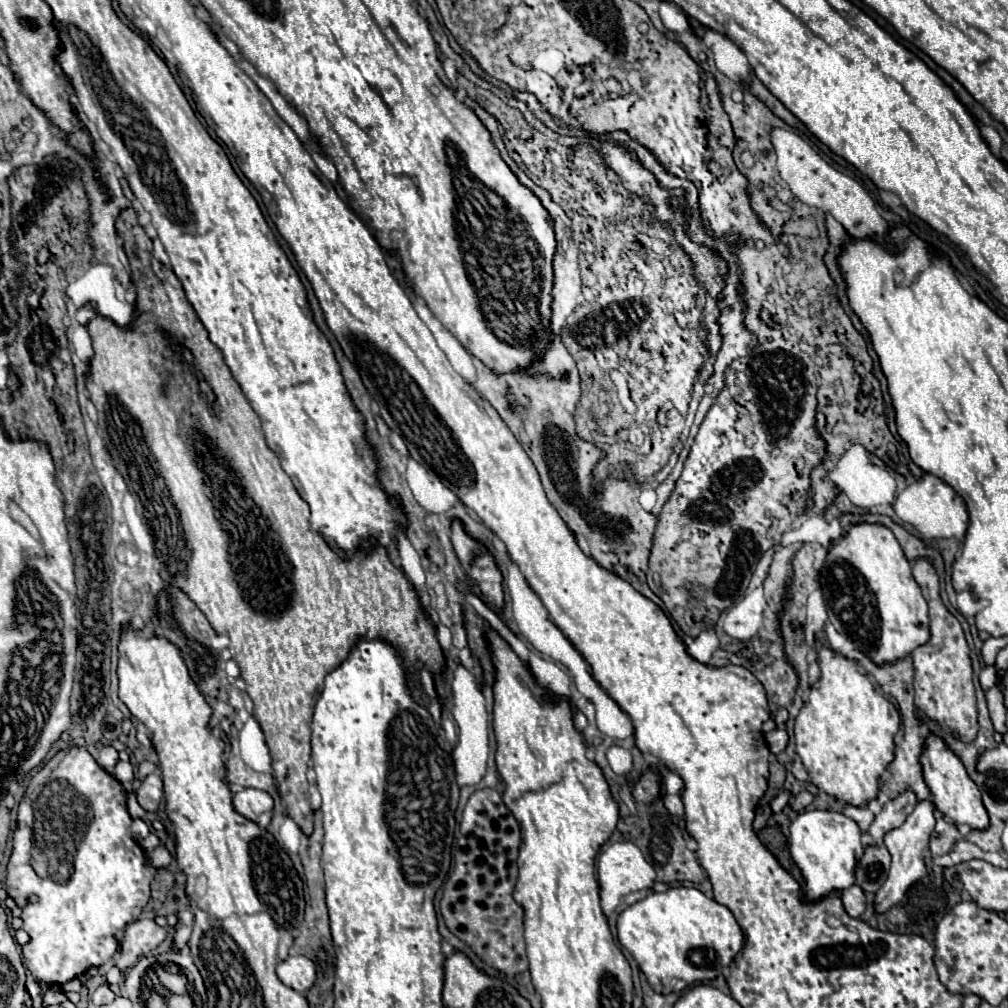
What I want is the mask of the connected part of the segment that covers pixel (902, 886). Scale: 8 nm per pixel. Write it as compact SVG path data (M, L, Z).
M920 800L916 804L914 812L904 820L902 826L886 832L884 846L888 848L888 852L892 856L892 866L890 866L890 872L888 872L888 880L876 892L876 912L886 912L894 904L898 904L904 898L906 890L914 882L918 882L922 876L926 876L926 864L924 864L922 852L928 848L934 824L936 824L936 820L934 820L934 804L930 800Z

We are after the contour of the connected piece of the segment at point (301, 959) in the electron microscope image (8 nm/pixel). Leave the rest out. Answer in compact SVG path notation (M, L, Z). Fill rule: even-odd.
M288 956L278 964L276 974L286 986L304 994L316 980L316 966L306 956Z

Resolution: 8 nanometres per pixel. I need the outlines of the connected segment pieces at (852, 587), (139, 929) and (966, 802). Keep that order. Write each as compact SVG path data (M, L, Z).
M858 524L858 526L852 526L852 530L850 530L838 544L834 544L832 548L828 548L826 562L824 562L824 580L826 580L826 586L822 588L826 606L828 606L828 618L830 618L830 622L834 624L834 628L836 628L838 632L846 634L846 636L856 644L856 648L862 650L874 664L894 664L894 662L910 656L918 646L922 646L922 644L926 644L926 642L930 640L928 604L926 604L926 600L924 600L924 596L922 596L922 592L920 592L920 588L918 588L918 584L916 584L910 568L912 568L912 566L910 566L910 562L906 560L906 556L904 556L904 552L902 552L898 540L894 538L894 534L892 534L888 528L880 526L880 524Z
M144 918L136 920L126 928L124 942L122 942L122 954L116 962L121 971L136 964L142 954L152 952L156 946L160 946L166 940L166 928L158 926L154 920Z
M928 736L926 750L924 750L920 762L924 766L924 778L926 778L928 788L932 790L932 798L934 798L936 808L956 824L964 824L972 830L986 830L988 828L988 814L982 804L982 796L980 796L978 786L966 774L966 768L958 760L958 756L938 736Z

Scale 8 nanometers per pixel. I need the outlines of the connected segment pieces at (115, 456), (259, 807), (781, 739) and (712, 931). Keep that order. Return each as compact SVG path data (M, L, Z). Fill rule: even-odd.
M132 208L124 210L116 222L118 234L124 240L124 250L130 258L130 266L132 266L132 278L136 280L136 288L138 288L138 308L140 308L140 316L136 320L136 326L132 330L128 328L120 328L114 322L110 322L108 318L96 314L90 322L88 322L88 330L94 342L94 358L90 364L90 372L86 378L86 386L90 392L90 398L98 410L98 428L100 428L100 436L106 442L106 448L112 456L112 460L116 462L116 468L120 470L120 474L124 476L128 490L132 492L134 500L136 500L136 510L138 516L142 518L146 530L152 534L154 538L154 546L156 546L156 556L158 560L164 564L160 568L160 576L168 582L174 584L176 588L182 588L182 592L186 592L186 596L190 596L190 600L194 600L194 604L204 612L204 616L208 618L208 622L212 624L212 628L216 630L216 634L228 636L230 644L228 650L232 652L232 660L238 664L240 668L240 676L246 682L246 694L250 696L254 708L252 708L252 716L258 720L264 736L266 736L266 746L270 748L270 756L272 756L272 770L274 770L274 778L278 782L278 790L280 790L280 798L286 802L286 810L288 816L300 826L300 830L310 836L312 834L312 822L314 822L314 814L310 810L310 794L308 794L308 762L310 762L310 722L312 722L312 714L314 714L314 704L320 696L322 684L326 674L330 674L334 668L338 668L338 664L342 664L342 660L346 660L346 656L350 654L350 648L354 648L354 644L358 644L358 640L382 640L388 642L390 646L394 646L400 656L402 656L402 664L408 670L408 684L412 690L412 696L418 704L428 704L428 696L424 694L422 686L418 686L418 678L416 672L410 668L416 668L416 662L422 662L422 668L426 668L430 674L442 674L444 670L444 654L442 648L436 640L436 628L434 624L428 620L428 616L422 612L420 608L420 600L416 590L410 588L404 572L400 568L396 568L390 562L390 556L384 548L376 548L372 552L366 552L366 546L362 546L360 552L356 552L356 556L352 560L342 560L336 552L330 550L330 546L324 542L324 538L314 532L308 524L308 504L300 498L300 494L296 492L292 480L286 476L286 472L280 466L278 456L266 446L264 440L264 432L260 426L260 418L256 416L256 412L252 410L250 402L246 400L246 396L242 394L238 382L234 380L234 376L230 374L230 368L224 362L222 352L210 342L208 332L204 328L204 324L200 322L200 318L196 316L192 304L188 302L180 280L160 262L154 260L152 256L152 240L146 236L146 232L142 230L142 226L138 224L138 216ZM162 330L170 332L170 338L174 338L176 344L182 344L186 348L192 350L194 358L196 358L196 370L200 372L200 376L212 386L214 394L216 394L216 410L218 414L214 416L214 410L208 408L204 404L204 400L200 398L198 392L198 380L196 376L186 368L186 364L182 364L174 352L170 350L170 338L162 334Z
M244 788L238 794L234 794L232 806L238 814L252 820L260 828L266 828L272 820L272 814L274 814L272 796L264 790L256 790L256 788Z
M776 728L776 730L766 734L766 742L768 742L772 754L780 754L786 748L786 744L788 744L788 734L786 734L786 730Z
M684 886L668 888L660 894L650 894L620 912L618 940L638 962L652 988L662 994L680 992L696 982L716 978L722 974L720 968L728 966L744 946L744 934L734 914L726 906L704 896L698 888ZM698 948L714 952L714 964L692 964L688 954Z

